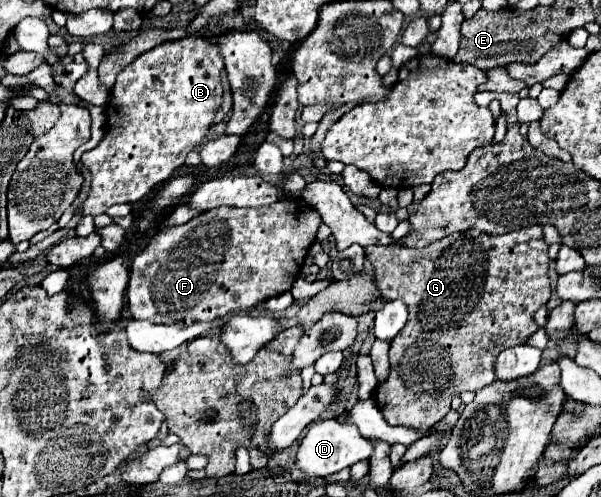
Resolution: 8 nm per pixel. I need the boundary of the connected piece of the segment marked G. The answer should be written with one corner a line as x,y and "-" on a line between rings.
541,226
521,228
503,236
489,236
473,228
455,232
427,248
407,248
397,244
365,248
367,258
375,266
375,278
383,298
401,298
409,308
405,328
391,340
389,380
372,396
389,425
415,428
421,432
429,430
451,410
453,396
467,390
477,392
495,380
493,358
505,348
527,344
529,336
539,330
533,316
551,298
547,276
551,260
547,248

